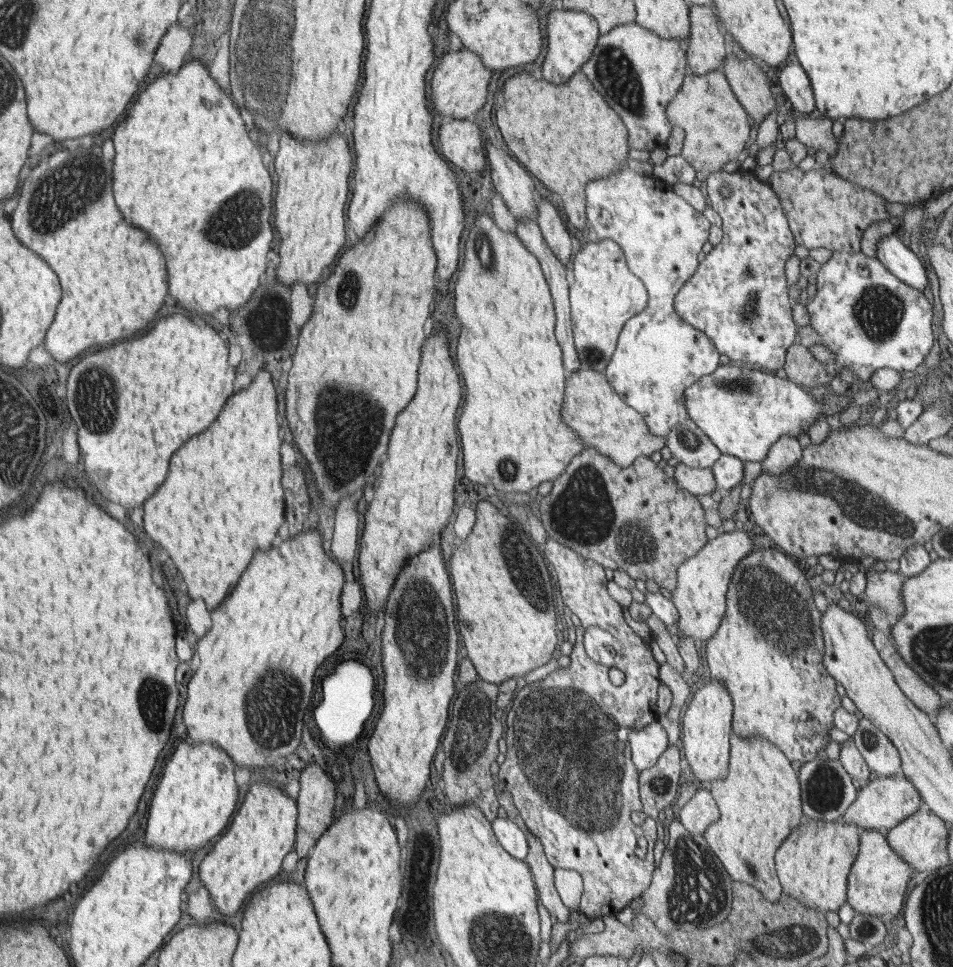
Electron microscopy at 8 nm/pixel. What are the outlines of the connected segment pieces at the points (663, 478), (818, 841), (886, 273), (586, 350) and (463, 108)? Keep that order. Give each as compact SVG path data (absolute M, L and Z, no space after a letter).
M584 448L584 452L577 454L574 460L568 465L568 468L565 468L564 472L553 480L552 490L540 500L536 508L538 509L538 516L542 521L548 538L575 550L578 554L582 554L584 558L590 558L600 563L604 568L611 568L613 571L624 570L631 574L634 580L640 580L640 582L656 582L660 587L664 587L664 590L669 590L670 592L676 586L679 566L687 558L692 558L695 554L698 554L698 551L712 536L706 524L705 510L701 506L701 502L698 501L698 497L679 486L675 477L668 477L664 473L664 469L658 467L658 463L652 461L650 457L638 457L632 465L622 467L616 464L611 458L605 456L605 454L600 454L597 450Z
M840 818L826 822L818 821L809 823L807 819L802 820L800 826L796 827L784 839L775 855L775 868L784 894L790 895L801 902L804 906L820 908L820 911L839 912L840 906L847 901L847 884L850 870L859 854L859 838L862 829L855 824L843 822Z
M833 251L832 257L821 265L820 270L817 272L816 281L816 297L810 299L806 304L806 308L810 313L810 323L809 325L818 332L820 338L822 338L822 344L829 348L834 354L836 354L835 371L836 376L841 376L841 371L843 368L847 368L854 372L858 380L866 382L872 378L872 374L876 370L882 370L882 368L890 368L900 372L903 375L913 374L918 366L924 362L924 358L930 354L930 350L934 346L934 330L932 330L932 312L933 306L928 301L928 298L924 295L921 290L912 288L907 284L904 284L899 278L896 278L877 258L866 256L861 251L859 252L844 252L844 251Z
M613 240L584 244L574 256L572 266L574 280L569 285L569 301L580 368L603 373L616 350L626 320L645 309L649 296L644 283L629 269L620 245Z
M464 48L445 54L430 78L432 106L445 121L468 119L486 104L487 94L493 88L492 71L482 61L482 55Z

